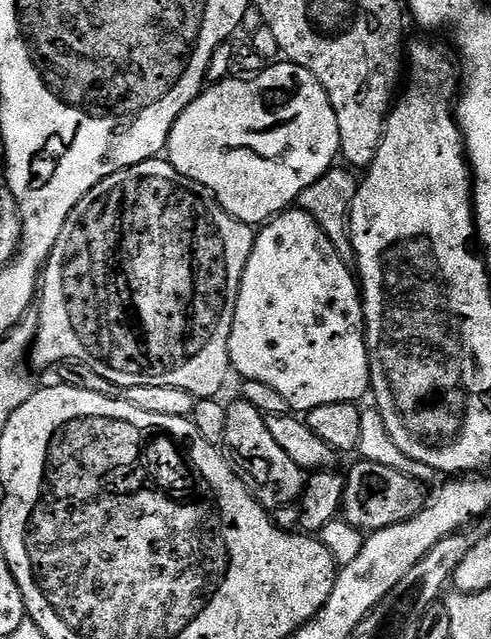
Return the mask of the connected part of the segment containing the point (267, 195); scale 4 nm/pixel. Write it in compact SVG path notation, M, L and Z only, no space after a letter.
M270 63L252 79L219 81L199 93L195 101L176 119L170 132L170 140L166 142L165 152L168 154L170 164L176 167L176 171L180 171L180 175L184 175L189 181L193 181L195 185L205 190L207 194L212 195L230 216L238 221L243 221L248 226L261 227L272 218L277 217L279 213L285 213L297 202L305 188L311 187L312 183L316 183L322 175L334 168L340 157L340 127L336 123L336 111L324 91L324 87L316 79L316 75L312 75L299 65Z

